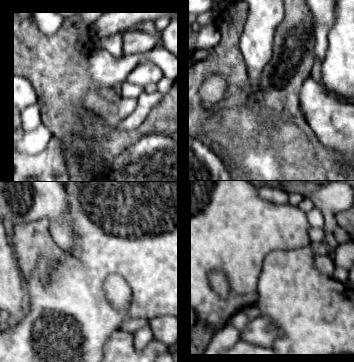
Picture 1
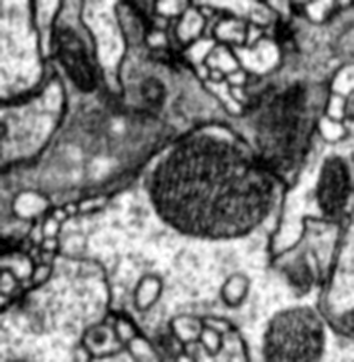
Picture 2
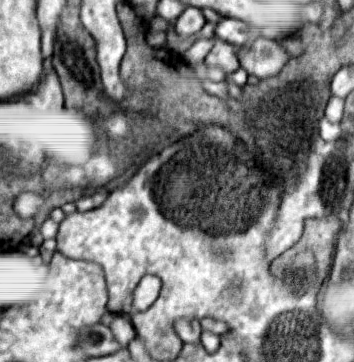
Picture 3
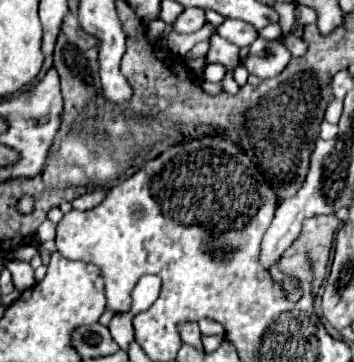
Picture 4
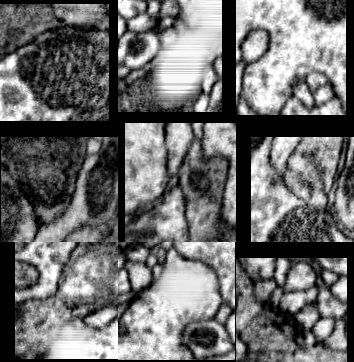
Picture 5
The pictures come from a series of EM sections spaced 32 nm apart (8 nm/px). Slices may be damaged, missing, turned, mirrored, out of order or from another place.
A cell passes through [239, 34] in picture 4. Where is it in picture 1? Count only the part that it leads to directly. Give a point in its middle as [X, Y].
[134, 42]

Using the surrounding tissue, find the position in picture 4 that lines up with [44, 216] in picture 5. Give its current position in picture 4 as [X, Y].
[279, 200]

